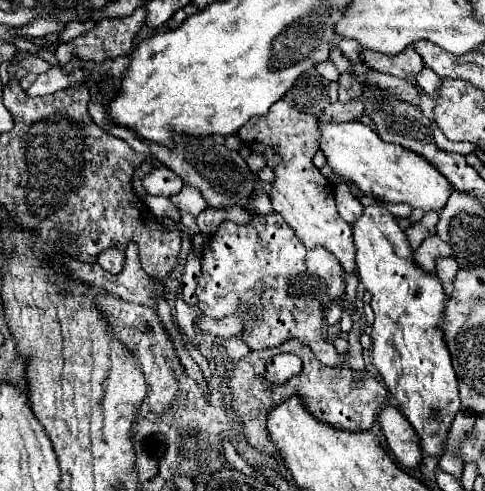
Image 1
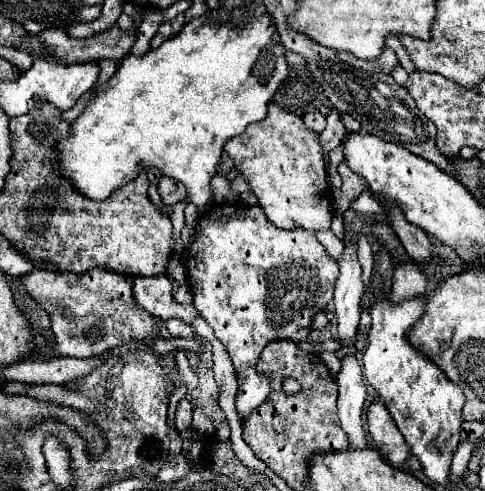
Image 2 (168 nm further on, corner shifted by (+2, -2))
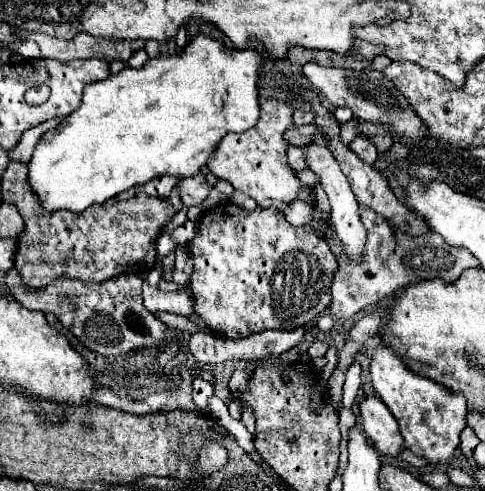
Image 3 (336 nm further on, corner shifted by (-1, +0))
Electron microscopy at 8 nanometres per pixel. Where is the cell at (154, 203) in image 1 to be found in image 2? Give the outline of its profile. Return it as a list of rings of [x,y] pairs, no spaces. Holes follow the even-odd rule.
[[[269,14],[253,18],[247,26],[241,24],[237,30],[229,22],[205,24],[203,18],[193,18],[177,36],[165,40],[157,50],[149,50],[141,58],[133,54],[125,56],[119,70],[97,88],[85,110],[71,124],[73,132],[69,132],[69,140],[61,140],[61,162],[57,164],[57,172],[73,182],[73,188],[77,188],[81,196],[97,202],[107,200],[117,188],[121,188],[121,184],[127,184],[137,178],[137,172],[149,168],[157,168],[163,176],[183,182],[187,188],[187,200],[171,206],[169,213],[175,244],[173,256],[181,256],[185,250],[185,244],[181,242],[181,230],[185,226],[183,208],[187,202],[193,202],[197,208],[213,202],[211,178],[221,162],[219,152],[225,140],[243,134],[247,124],[259,122],[267,116],[269,100],[289,74],[283,58],[285,48],[271,42],[273,30],[269,26]]]

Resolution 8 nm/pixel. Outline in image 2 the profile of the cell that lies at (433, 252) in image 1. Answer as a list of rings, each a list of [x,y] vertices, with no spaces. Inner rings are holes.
[[[399,264],[393,272],[393,286],[387,294],[387,300],[393,304],[401,304],[409,298],[425,296],[427,280],[417,264]]]

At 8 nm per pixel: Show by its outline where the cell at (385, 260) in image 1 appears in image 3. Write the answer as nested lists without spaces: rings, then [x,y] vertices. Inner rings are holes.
[[[384,342],[376,348],[372,356],[370,378],[380,400],[398,420],[400,434],[404,436],[404,446],[430,462],[450,460],[460,444],[460,432],[466,428],[466,398],[442,384],[436,384],[434,380],[414,374],[402,362],[402,358],[398,358],[398,352]]]

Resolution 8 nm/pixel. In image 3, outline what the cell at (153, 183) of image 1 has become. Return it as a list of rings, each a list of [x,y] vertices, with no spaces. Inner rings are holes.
[[[204,174],[190,176],[190,178],[180,178],[176,188],[180,192],[180,198],[182,198],[184,206],[200,204],[208,196],[208,192],[210,192],[210,186],[208,186]]]

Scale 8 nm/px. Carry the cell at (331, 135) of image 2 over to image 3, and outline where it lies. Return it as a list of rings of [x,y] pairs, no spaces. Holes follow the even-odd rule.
[[[290,146],[288,148],[288,166],[292,166],[294,170],[308,168],[308,162],[306,162],[306,146]]]

